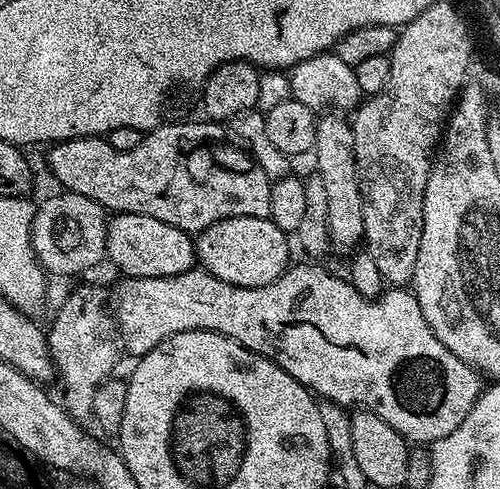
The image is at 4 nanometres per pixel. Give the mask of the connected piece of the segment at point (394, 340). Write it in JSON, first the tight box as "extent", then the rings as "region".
{"extent":[111,262,483,445],"region":[[[294,262],[289,270],[282,273],[279,278],[262,287],[231,285],[227,281],[219,281],[219,277],[215,277],[210,271],[204,269],[179,273],[175,277],[122,278],[120,280],[122,283],[114,289],[113,295],[111,291],[111,311],[115,316],[115,327],[119,332],[120,342],[123,344],[124,350],[126,347],[133,354],[133,357],[140,357],[151,349],[155,349],[155,345],[159,345],[175,333],[214,331],[227,336],[228,339],[235,340],[239,345],[243,345],[263,357],[267,357],[275,365],[279,365],[287,373],[291,373],[291,377],[295,377],[295,381],[299,381],[303,386],[308,387],[314,396],[330,403],[338,403],[340,407],[346,409],[364,409],[383,417],[383,421],[387,421],[387,425],[391,425],[391,429],[398,431],[410,444],[430,445],[439,441],[440,438],[447,437],[453,430],[459,429],[459,425],[465,420],[467,413],[471,413],[471,409],[481,396],[483,390],[482,376],[471,365],[459,361],[459,357],[455,357],[455,353],[451,353],[451,349],[447,349],[447,345],[443,345],[443,341],[439,341],[439,337],[435,337],[431,325],[427,325],[427,317],[423,317],[423,309],[419,309],[419,301],[412,290],[389,289],[377,299],[368,299],[355,290],[348,278],[341,276],[340,279],[339,276],[324,271],[321,265],[316,262],[304,262]]]}

